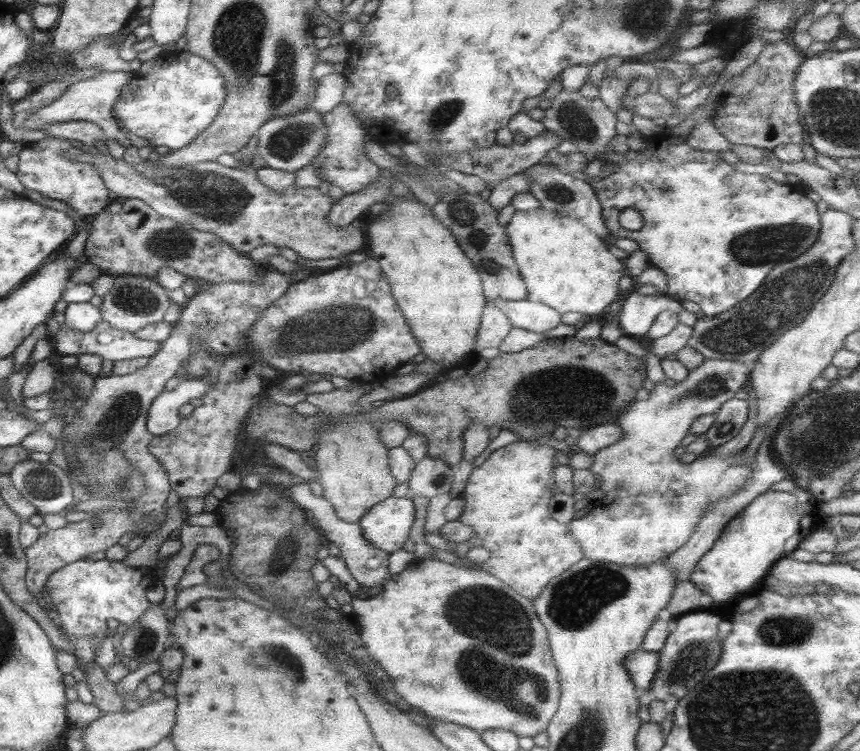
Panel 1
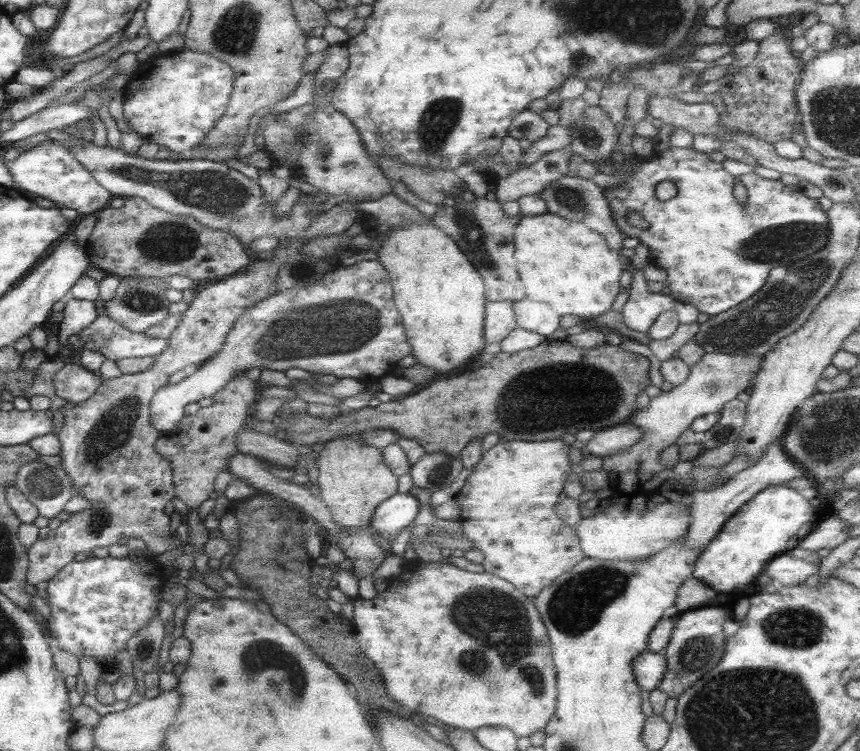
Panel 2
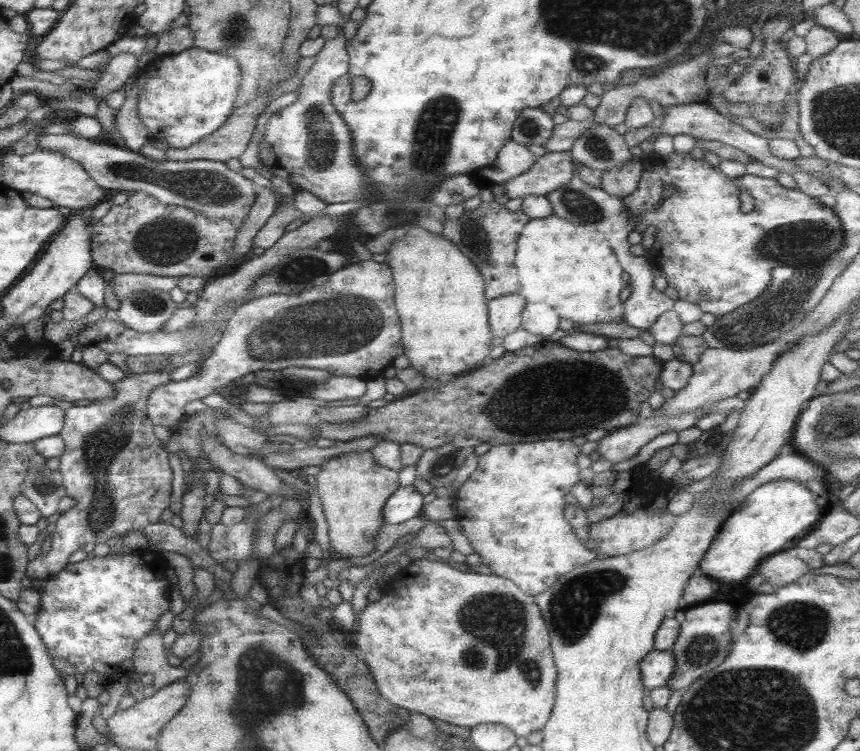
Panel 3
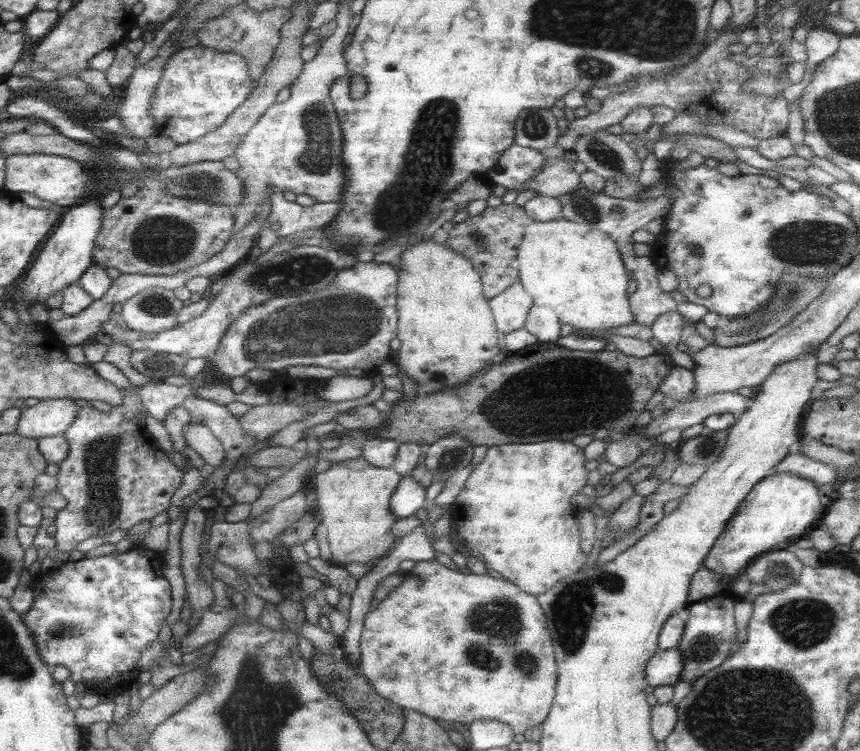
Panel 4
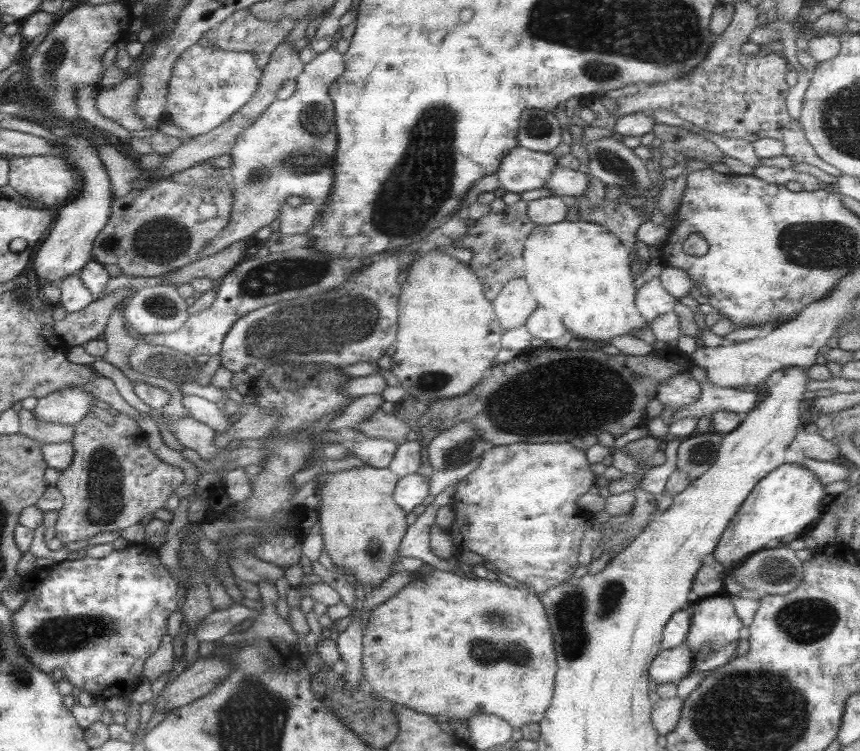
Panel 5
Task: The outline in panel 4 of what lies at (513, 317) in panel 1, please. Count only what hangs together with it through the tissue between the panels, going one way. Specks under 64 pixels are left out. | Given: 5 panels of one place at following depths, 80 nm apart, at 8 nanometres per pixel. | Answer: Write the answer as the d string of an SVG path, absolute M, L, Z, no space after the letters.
M532 305L527 311L523 328L528 330L538 342L556 342L560 337L561 323L556 314L545 306Z

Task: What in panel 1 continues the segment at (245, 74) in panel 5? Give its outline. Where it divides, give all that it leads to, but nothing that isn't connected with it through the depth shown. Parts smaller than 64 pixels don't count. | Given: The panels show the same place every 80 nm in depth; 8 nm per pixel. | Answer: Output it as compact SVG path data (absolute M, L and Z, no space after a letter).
M180 52L175 59L164 62L145 61L131 76L129 82L121 87L119 96L114 102L114 111L129 132L144 138L149 144L165 146L171 151L177 151L189 144L208 124L211 124L224 101L226 88L224 78L208 60L189 52Z

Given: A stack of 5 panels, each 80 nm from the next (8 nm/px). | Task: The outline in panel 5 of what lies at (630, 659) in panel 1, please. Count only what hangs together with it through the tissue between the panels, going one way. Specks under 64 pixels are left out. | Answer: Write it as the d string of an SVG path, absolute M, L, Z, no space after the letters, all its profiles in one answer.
M683 645L660 650L647 669L647 678L655 684L676 685L691 673L691 652Z

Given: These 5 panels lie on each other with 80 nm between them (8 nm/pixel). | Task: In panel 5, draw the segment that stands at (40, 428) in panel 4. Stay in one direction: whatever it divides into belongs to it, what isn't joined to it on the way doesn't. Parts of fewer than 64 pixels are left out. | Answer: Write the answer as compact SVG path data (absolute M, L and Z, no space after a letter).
M81 387L62 388L38 398L31 412L38 421L71 426L84 418L91 402L95 403L92 394Z

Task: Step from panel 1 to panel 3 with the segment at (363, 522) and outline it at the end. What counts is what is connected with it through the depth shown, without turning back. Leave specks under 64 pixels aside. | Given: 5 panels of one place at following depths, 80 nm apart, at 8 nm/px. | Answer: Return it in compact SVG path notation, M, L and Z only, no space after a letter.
M412 485L398 486L391 496L387 497L382 508L384 524L405 522L413 516L419 516L422 508L422 495L415 491Z

